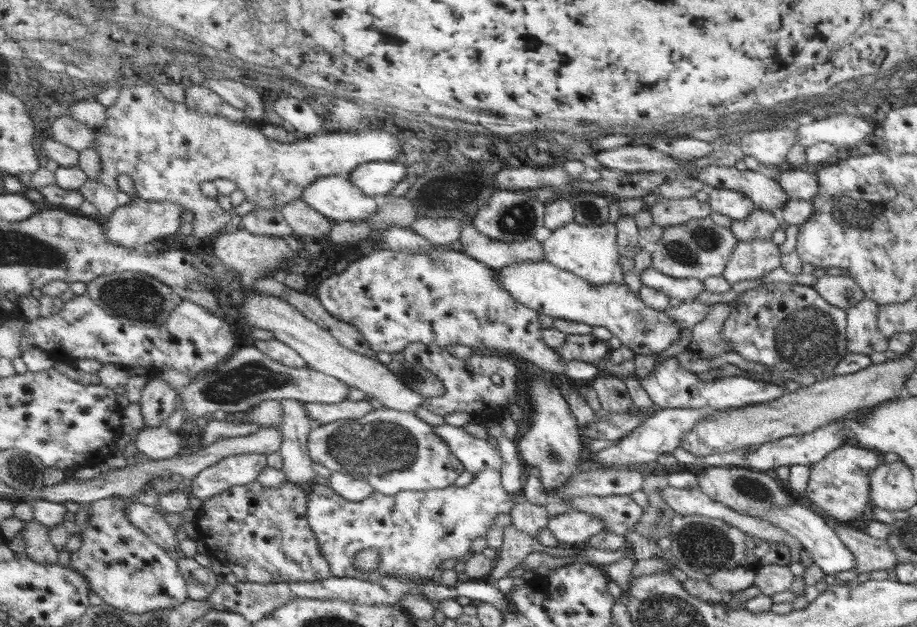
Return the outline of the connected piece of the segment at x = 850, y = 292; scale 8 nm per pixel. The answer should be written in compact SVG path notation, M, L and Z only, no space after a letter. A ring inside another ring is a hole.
M825 274L817 280L816 285L812 287L813 290L829 304L842 310L855 306L865 298L858 284L848 277Z

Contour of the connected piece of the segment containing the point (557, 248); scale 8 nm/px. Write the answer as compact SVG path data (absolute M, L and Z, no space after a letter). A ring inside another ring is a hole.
M574 221L565 228L554 231L552 237L543 243L546 261L575 273L598 287L607 286L606 284L627 284L627 276L620 264L623 254L620 253L618 233L619 227L616 223L592 227Z

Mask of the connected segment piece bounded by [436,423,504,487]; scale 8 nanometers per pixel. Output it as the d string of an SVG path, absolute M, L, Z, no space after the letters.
M447 423L436 427L436 432L450 444L452 452L466 466L466 470L460 474L460 478L454 485L458 487L469 485L476 477L476 473L484 469L504 470L502 450L489 440L476 438L470 432L466 432L464 427L452 426Z

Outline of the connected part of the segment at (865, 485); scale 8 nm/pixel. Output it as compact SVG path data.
M844 444L811 465L807 486L808 504L822 510L829 521L848 524L870 507L870 475L878 466L878 454L860 444Z

